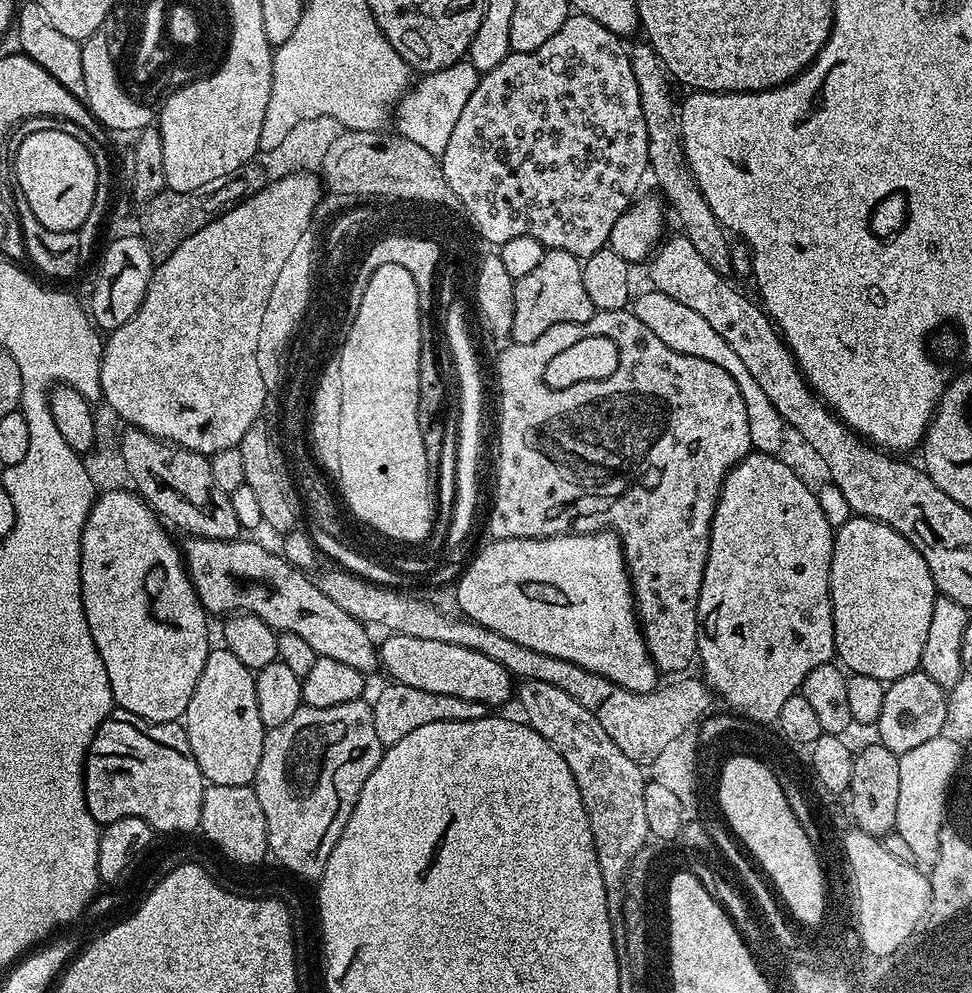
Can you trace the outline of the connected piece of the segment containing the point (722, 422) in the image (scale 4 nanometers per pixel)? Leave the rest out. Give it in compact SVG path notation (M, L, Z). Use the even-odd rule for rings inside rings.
M619 308L619 309L618 309L618 310L614 310L614 311L613 311L613 312L601 312L601 311L597 311L597 312L596 312L596 313L595 313L595 314L594 314L594 315L592 315L592 317L591 317L591 318L589 318L589 319L588 319L588 320L587 320L587 321L586 321L586 322L562 322L562 323L561 323L561 324L559 324L559 325L558 325L558 326L550 326L550 330L546 330L546 334L542 334L542 335L541 335L541 336L540 336L540 337L538 337L538 338L534 338L534 342L526 342L526 343L525 343L525 344L514 344L514 343L509 343L509 344L508 344L508 345L507 345L507 347L508 347L508 348L504 348L504 349L502 349L502 350L501 350L501 352L500 352L500 357L498 357L498 358L497 358L497 360L496 360L496 384L497 384L497 386L498 386L498 387L500 387L500 457L498 457L498 458L497 458L497 460L496 460L496 497L494 497L494 498L493 498L493 500L492 500L492 513L490 513L490 514L489 514L489 516L488 516L488 532L489 532L489 534L490 534L490 535L489 535L489 537L491 537L491 539L492 539L492 540L533 540L533 539L534 539L534 538L542 538L542 537L544 537L544 536L563 536L563 535L565 535L565 534L579 534L579 533L582 533L582 532L602 532L602 531L605 531L605 530L611 530L611 531L613 531L613 532L615 532L615 533L616 533L616 535L617 535L617 536L619 536L619 538L620 538L620 548L621 548L621 549L622 549L622 551L623 551L623 552L624 552L624 567L625 567L625 568L627 568L627 569L628 569L628 578L629 578L629 580L631 580L631 581L632 581L632 596L633 596L633 598L634 598L634 599L636 599L636 615L637 615L637 616L639 616L639 617L640 617L640 626L641 626L641 628L643 628L643 629L644 629L644 640L645 640L645 641L646 641L646 642L647 642L647 644L648 644L648 652L649 652L649 653L651 653L651 655L652 655L652 658L653 658L653 660L655 660L655 661L656 661L656 667L657 667L657 669L659 669L659 671L660 671L660 672L661 672L661 673L664 673L664 672L676 672L676 673L672 673L672 674L684 674L684 673L687 673L687 672L688 672L688 671L689 671L689 669L691 669L691 668L688 668L688 667L690 667L690 666L691 666L691 664L692 664L692 660L693 660L693 664L694 664L694 661L695 661L695 660L696 660L696 659L697 659L697 656L698 656L698 653L697 653L697 651L696 651L696 647L697 647L697 646L698 646L698 638L699 638L699 637L700 637L700 633L701 633L701 631L700 631L700 620L699 620L699 619L698 619L698 618L697 618L697 617L696 617L696 615L697 615L697 614L698 614L698 598L699 598L699 597L700 597L700 591L701 591L701 590L702 590L702 578L703 578L703 577L704 577L704 571L705 571L705 570L706 570L706 558L707 558L707 557L708 557L708 551L709 551L709 550L710 550L710 538L711 538L711 537L712 537L712 519L713 519L713 518L714 518L714 514L715 514L715 513L716 513L716 507L717 507L717 506L718 506L718 502L719 502L719 501L720 501L720 491L721 491L721 490L722 490L722 486L723 486L723 485L724 485L724 479L725 479L725 478L726 478L726 474L727 474L727 473L728 473L728 471L729 471L729 470L731 470L731 468L733 468L733 467L734 467L734 466L735 466L735 465L736 465L736 464L739 464L739 463L740 463L740 461L741 461L741 460L743 460L743 459L744 459L744 457L745 457L745 456L747 456L747 455L748 455L748 453L749 453L749 452L751 452L751 451L753 451L753 446L752 446L752 443L751 443L751 442L750 442L750 418L746 418L746 402L745 402L745 401L744 401L744 399L743 399L743 398L742 398L742 390L738 390L738 382L734 382L734 378L730 378L730 374L726 374L726 370L722 370L722 366L714 366L714 362L706 362L706 358L698 358L698 357L697 357L697 356L691 356L691 355L690 355L690 354L682 354L682 353L681 353L681 352L679 352L679 351L678 351L678 350L670 350L670 346L666 346L666 342L662 342L662 338L658 338L658 334L654 334L654 330L650 330L650 326L646 326L646 325L645 325L645 324L644 324L644 323L642 323L642 322L641 322L641 320L639 320L639 318L637 318L637 316L636 316L636 313L635 313L635 311L632 311L632 310L625 310L625 309L623 309L623 308Z

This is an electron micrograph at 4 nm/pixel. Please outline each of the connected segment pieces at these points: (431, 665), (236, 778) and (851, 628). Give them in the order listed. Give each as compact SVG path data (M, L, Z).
M391 633L384 639L386 640L382 640L378 648L378 660L397 684L413 686L416 690L430 694L464 698L489 708L502 705L509 700L511 694L513 697L514 677L504 666L476 650L400 633Z
M217 646L209 651L182 723L186 738L190 738L190 750L194 750L208 784L242 786L255 781L266 731L262 718L258 718L256 677L253 669L242 666L228 648Z
M865 516L845 520L832 537L830 586L836 656L849 673L891 682L920 668L938 593L930 566L898 530Z

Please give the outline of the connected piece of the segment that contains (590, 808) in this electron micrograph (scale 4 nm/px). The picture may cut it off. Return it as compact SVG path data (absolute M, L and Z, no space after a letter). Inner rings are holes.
M526 680L519 685L518 698L519 694L520 704L524 707L523 719L528 727L542 734L542 738L546 738L546 742L550 742L550 746L562 754L566 766L570 766L570 774L574 774L574 782L578 782L578 790L590 818L608 907L619 909L631 862L638 850L642 850L650 840L644 797L645 773L641 765L626 758L626 754L622 754L622 750L610 742L610 734L598 726L598 718L594 718L594 714L590 714L582 702L574 702L566 690L558 690L558 686L550 686L546 682Z

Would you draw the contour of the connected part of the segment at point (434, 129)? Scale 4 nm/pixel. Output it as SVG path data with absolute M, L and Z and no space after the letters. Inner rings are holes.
M467 58L458 61L454 66L446 66L437 72L421 75L420 81L417 84L415 81L395 105L395 131L410 138L410 142L422 146L422 150L430 150L430 154L439 158L446 150L446 142L450 142L450 133L454 130L470 94L474 94L474 86L478 86L481 75Z

